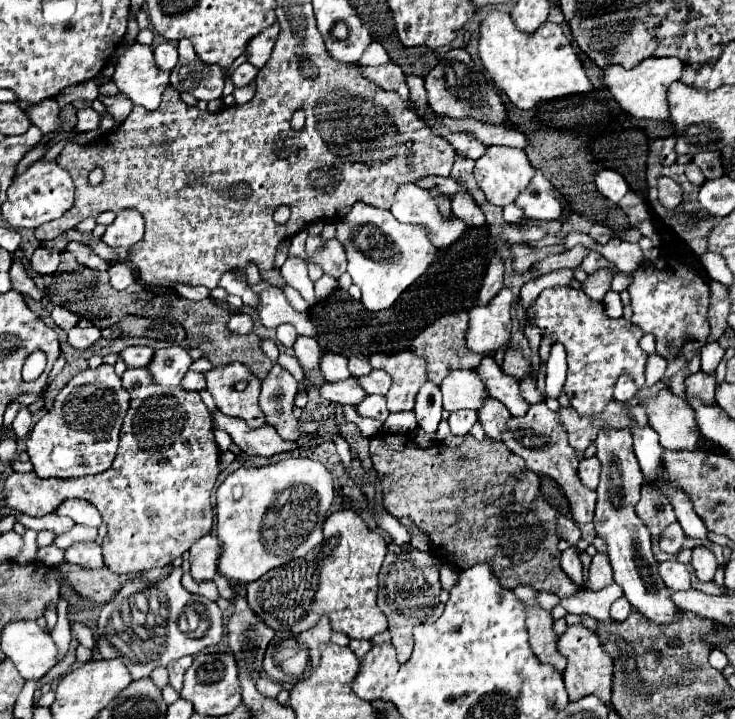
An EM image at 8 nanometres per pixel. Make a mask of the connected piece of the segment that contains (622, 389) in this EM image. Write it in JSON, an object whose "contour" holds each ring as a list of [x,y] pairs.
{"contour":[[[619,376],[615,384],[615,400],[617,402],[629,402],[631,398],[637,396],[637,386],[629,376]]]}

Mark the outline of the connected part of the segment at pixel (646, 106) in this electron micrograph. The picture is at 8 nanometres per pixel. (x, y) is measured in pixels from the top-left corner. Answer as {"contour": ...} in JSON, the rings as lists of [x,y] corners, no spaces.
{"contour":[[[649,56],[641,60],[635,68],[625,70],[619,64],[609,64],[603,68],[603,84],[607,86],[607,92],[615,98],[615,102],[631,116],[635,118],[653,118],[653,120],[667,120],[669,108],[665,100],[667,84],[673,80],[679,80],[683,64],[677,58],[657,58]]]}

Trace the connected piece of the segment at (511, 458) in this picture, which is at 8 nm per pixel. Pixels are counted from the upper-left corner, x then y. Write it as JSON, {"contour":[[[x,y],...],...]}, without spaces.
{"contour":[[[379,432],[377,436],[369,438],[369,454],[373,460],[373,470],[377,472],[383,488],[385,510],[395,518],[413,518],[413,522],[431,538],[431,552],[443,564],[451,564],[457,570],[487,564],[499,578],[499,584],[509,590],[525,584],[535,590],[553,592],[559,598],[569,598],[583,590],[561,572],[561,552],[557,550],[559,536],[555,532],[557,512],[545,502],[539,488],[539,476],[529,472],[523,458],[509,452],[503,442],[491,438],[475,440],[471,434],[467,434],[463,444],[457,448],[449,448],[445,444],[421,448],[411,434]]]}

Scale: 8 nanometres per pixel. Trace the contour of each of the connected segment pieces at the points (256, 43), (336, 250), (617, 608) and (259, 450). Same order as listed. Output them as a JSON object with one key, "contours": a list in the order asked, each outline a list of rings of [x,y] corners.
{"contours":[[[[273,24],[269,28],[265,28],[261,34],[257,34],[247,46],[245,46],[245,56],[247,62],[251,62],[257,68],[263,68],[263,64],[269,60],[271,56],[271,48],[275,44],[279,32],[279,24]]],[[[308,235],[305,252],[305,262],[321,266],[323,274],[339,278],[345,272],[347,258],[337,239],[323,240],[320,235]]],[[[625,596],[617,598],[617,600],[613,602],[613,606],[611,606],[611,618],[613,618],[613,620],[625,620],[629,614],[631,614],[631,604],[629,604],[629,600],[627,600]]],[[[215,410],[211,414],[215,430],[225,430],[231,440],[245,452],[245,454],[259,454],[259,456],[275,456],[281,452],[295,450],[295,442],[285,442],[277,434],[277,430],[271,424],[265,424],[263,428],[249,428],[245,420],[225,416],[221,410]]]]}

